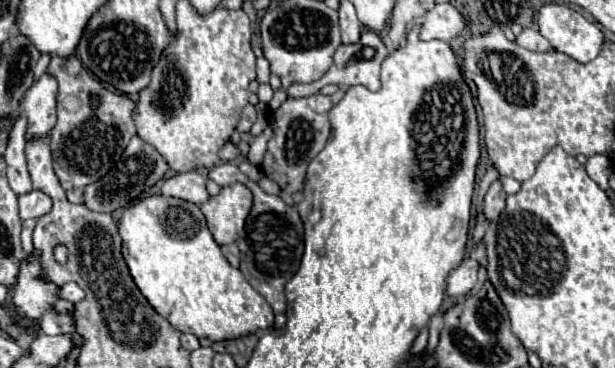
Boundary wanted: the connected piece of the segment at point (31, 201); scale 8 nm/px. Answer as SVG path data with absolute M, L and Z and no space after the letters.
M34 189L26 195L20 195L18 205L20 205L20 217L22 219L34 219L34 217L46 215L52 209L52 199L46 193Z

